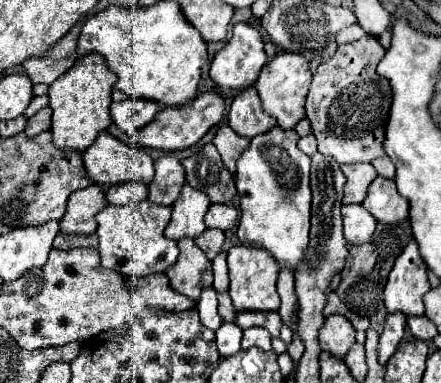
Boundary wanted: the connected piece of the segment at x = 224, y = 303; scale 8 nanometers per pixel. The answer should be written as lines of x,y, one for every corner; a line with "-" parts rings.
218,293
218,301
220,301
220,305
218,305
218,313
220,313
220,317
224,319
224,321
228,321
228,323
234,323
236,321
236,311
234,311
234,305
232,305
232,299
230,299
230,295
228,293

